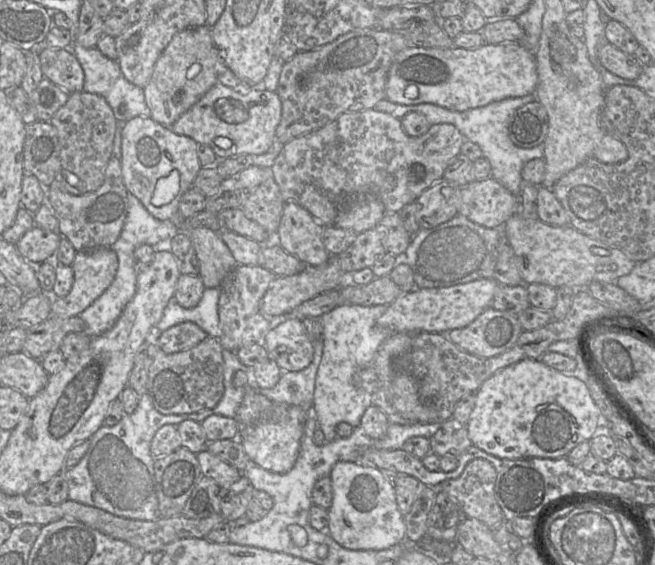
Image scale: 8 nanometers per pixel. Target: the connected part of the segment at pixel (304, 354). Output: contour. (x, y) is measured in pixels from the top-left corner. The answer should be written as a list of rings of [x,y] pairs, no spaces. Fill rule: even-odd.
[[[289,318],[272,327],[262,340],[269,358],[285,372],[297,372],[310,365],[314,356],[314,344],[305,332],[302,319]]]

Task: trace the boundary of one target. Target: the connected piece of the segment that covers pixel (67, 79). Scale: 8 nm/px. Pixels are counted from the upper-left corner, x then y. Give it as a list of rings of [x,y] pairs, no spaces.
[[[42,46],[38,50],[45,78],[69,94],[83,91],[84,71],[70,48]]]

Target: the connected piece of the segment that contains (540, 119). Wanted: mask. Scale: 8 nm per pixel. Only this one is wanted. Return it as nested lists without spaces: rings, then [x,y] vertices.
[[[535,100],[518,108],[509,121],[511,141],[524,149],[544,143],[548,133],[548,116],[543,105]]]

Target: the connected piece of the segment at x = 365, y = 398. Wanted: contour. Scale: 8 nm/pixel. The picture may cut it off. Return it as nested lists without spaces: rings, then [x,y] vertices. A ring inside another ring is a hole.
[[[343,304],[323,314],[320,318],[324,327],[324,352],[314,390],[313,409],[318,427],[324,432],[326,441],[338,436],[336,426],[347,422],[352,427],[360,425],[365,410],[372,405],[371,396],[353,384],[353,374],[365,365],[373,365],[380,345],[393,333],[377,324],[377,320],[387,310],[388,305],[360,306]]]

